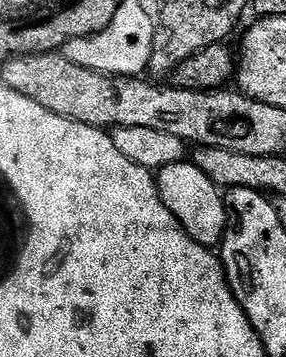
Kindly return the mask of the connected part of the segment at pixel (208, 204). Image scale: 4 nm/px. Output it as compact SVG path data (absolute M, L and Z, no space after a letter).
M192 161L173 163L157 170L155 183L165 207L198 244L215 248L229 227L229 212L221 190Z

